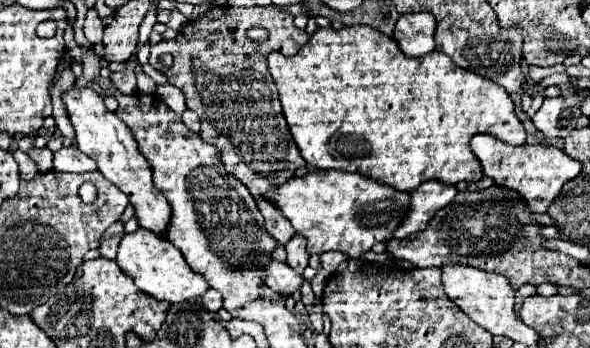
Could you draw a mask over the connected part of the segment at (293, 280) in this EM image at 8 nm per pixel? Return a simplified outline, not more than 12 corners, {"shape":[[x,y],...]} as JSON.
{"shape":[[269,261],[265,283],[291,297],[303,275],[287,263]]}

